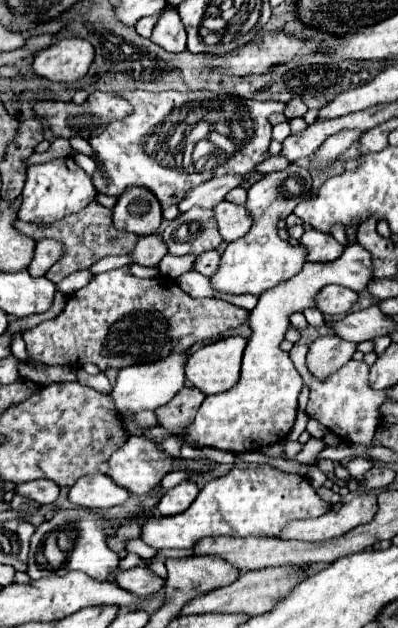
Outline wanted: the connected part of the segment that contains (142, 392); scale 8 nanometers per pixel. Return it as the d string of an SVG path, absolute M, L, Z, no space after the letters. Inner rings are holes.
M186 353L182 355L170 355L170 359L162 359L162 363L148 363L148 365L138 365L138 367L124 367L118 371L116 385L112 387L112 401L114 401L114 411L118 415L136 415L140 411L156 409L164 403L168 403L182 387L184 387L184 365L186 365Z

